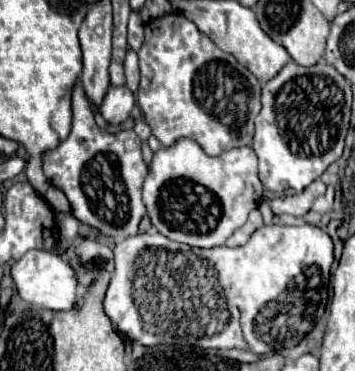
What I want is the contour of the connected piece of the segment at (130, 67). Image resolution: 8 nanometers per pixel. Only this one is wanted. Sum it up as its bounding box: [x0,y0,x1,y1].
[125,55,139,93]

